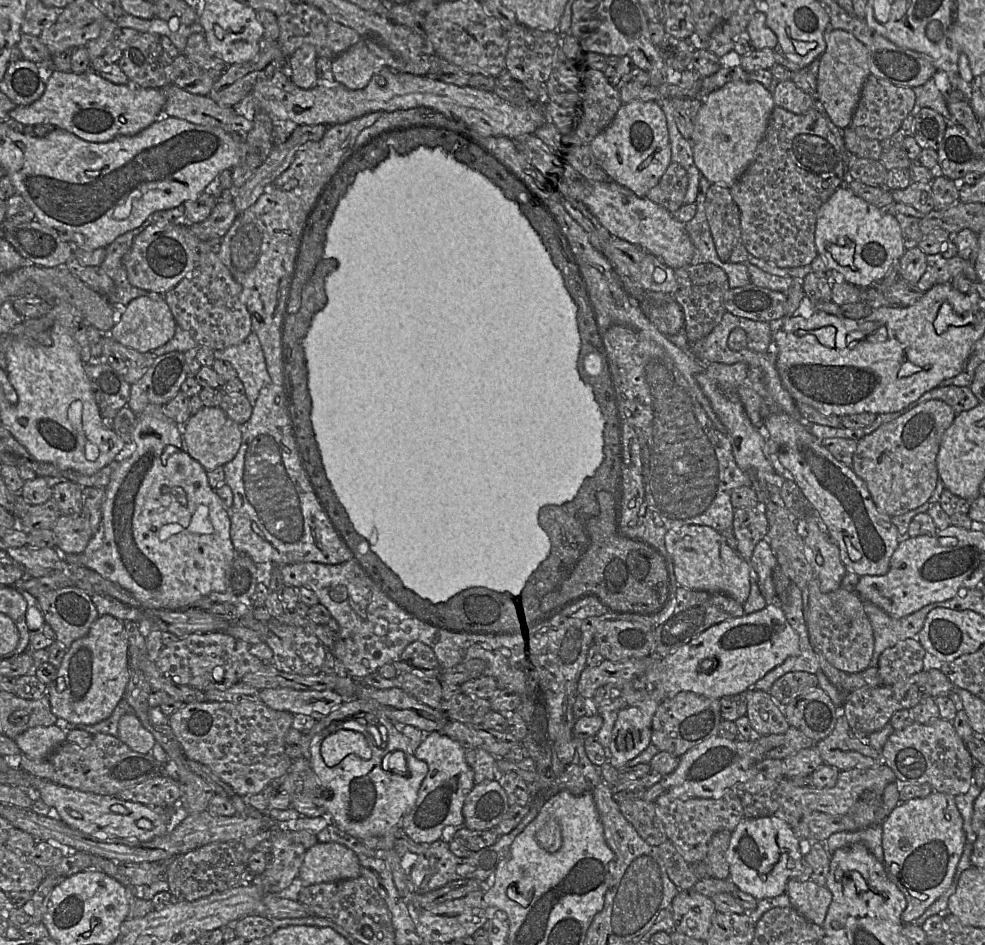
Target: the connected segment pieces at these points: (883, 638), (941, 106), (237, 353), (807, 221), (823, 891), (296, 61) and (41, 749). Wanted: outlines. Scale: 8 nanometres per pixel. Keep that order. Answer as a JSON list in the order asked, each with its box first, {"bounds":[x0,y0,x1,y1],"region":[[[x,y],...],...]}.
[{"bounds":[862,600,945,667],"region":[[[862,600],[862,602],[872,626],[874,639],[873,655],[869,667],[877,666],[880,655],[887,648],[905,639],[917,638],[931,610],[945,608],[929,604],[906,617],[896,619],[876,605],[866,600]]]},{"bounds":[911,72,952,121],"region":[[[937,72],[926,83],[913,88],[916,101],[911,115],[916,116],[922,108],[931,108],[941,114],[947,121],[952,120],[946,102],[947,75]]]},{"bounds":[213,331,272,406],"region":[[[252,331],[240,344],[213,350],[213,354],[215,359],[232,365],[243,384],[244,395],[253,406],[260,390],[272,382],[258,336]]]},{"bounds":[730,103,845,268],"region":[[[816,103],[804,114],[775,106],[754,160],[730,188],[740,211],[741,239],[747,251],[781,268],[810,265],[818,256],[815,245],[818,211],[842,185],[845,185],[842,151],[819,105]]]},{"bounds":[786,879,832,926],"region":[[[790,879],[786,885],[786,894],[791,906],[807,920],[823,926],[832,894],[826,886],[820,886],[808,880],[804,882]]]},{"bounds":[287,44,319,89],"region":[[[305,44],[287,61],[287,72],[292,82],[301,89],[311,89],[319,84],[317,76],[318,55],[311,44]]]},{"bounds":[14,726,67,760],"region":[[[36,726],[19,734],[14,741],[22,754],[32,760],[43,760],[66,742],[66,735],[67,729],[60,726]]]}]

